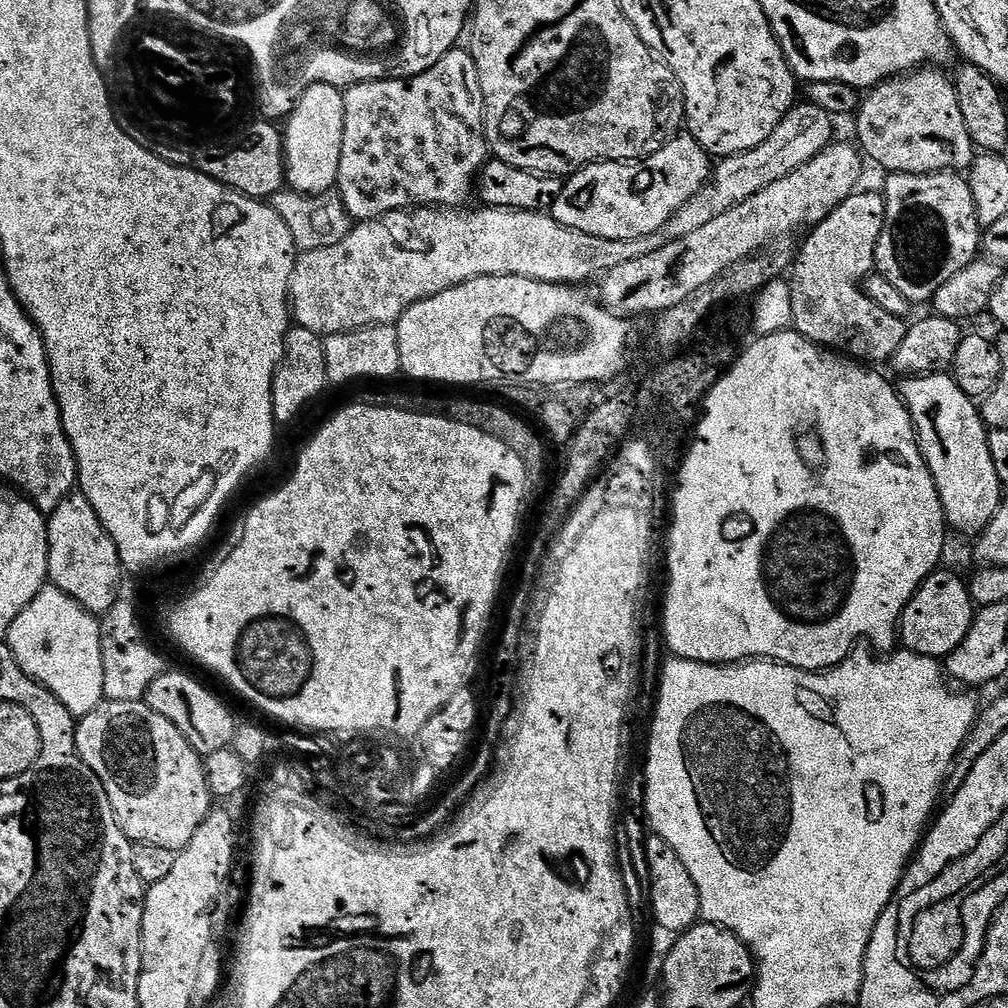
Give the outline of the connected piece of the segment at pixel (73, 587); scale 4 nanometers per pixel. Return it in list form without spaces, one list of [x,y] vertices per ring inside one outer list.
[[[74,490],[47,517],[48,521],[48,578],[51,587],[62,590],[74,602],[78,602],[93,616],[100,618],[114,606],[117,597],[121,595],[120,590],[120,572],[122,565],[120,555],[98,514],[94,514],[94,506],[85,498],[83,492]]]

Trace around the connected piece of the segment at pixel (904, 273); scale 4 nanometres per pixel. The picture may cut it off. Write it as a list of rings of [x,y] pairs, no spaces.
[[[954,170],[926,175],[889,173],[885,179],[886,186],[882,188],[885,198],[884,220],[883,230],[876,243],[876,270],[904,299],[916,304],[926,302],[953,279],[957,270],[977,257],[982,242],[977,206],[974,205],[967,179]]]

